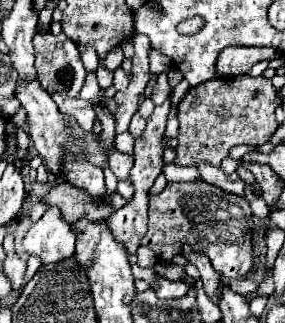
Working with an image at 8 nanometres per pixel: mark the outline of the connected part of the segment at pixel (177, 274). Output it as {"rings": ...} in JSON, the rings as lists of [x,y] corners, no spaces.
{"rings":[[[155,263],[155,271],[157,271],[157,275],[161,275],[165,279],[185,279],[185,281],[189,281],[189,277],[185,275],[183,267],[179,267],[179,265],[161,265],[161,263]]]}

